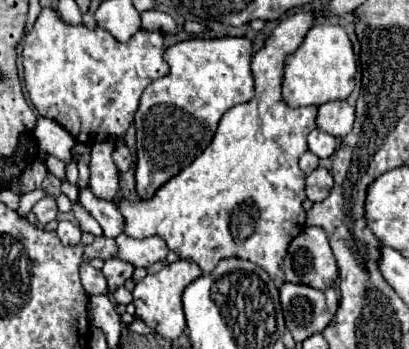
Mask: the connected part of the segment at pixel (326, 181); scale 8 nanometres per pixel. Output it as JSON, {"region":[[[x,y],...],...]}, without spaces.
{"region":[[[316,168],[306,176],[306,198],[310,202],[322,202],[334,186],[334,180],[326,168]]]}

